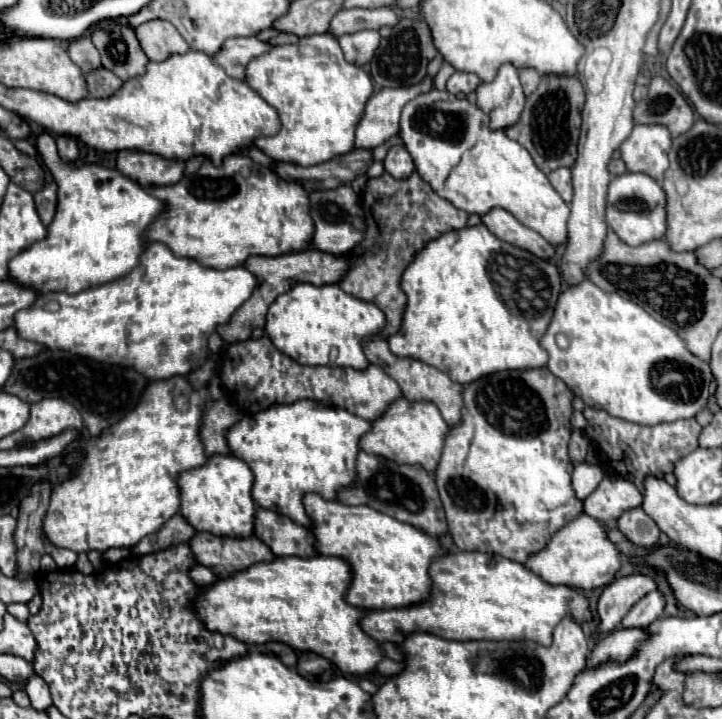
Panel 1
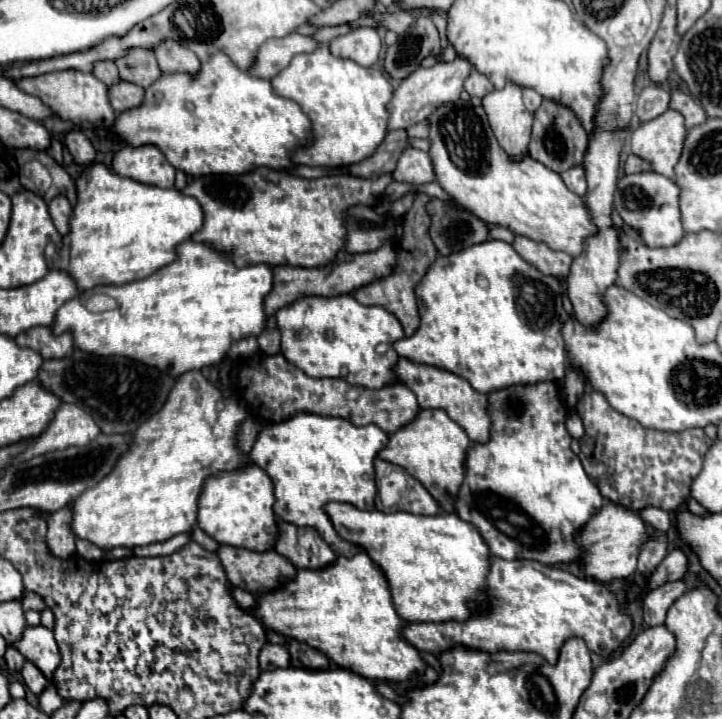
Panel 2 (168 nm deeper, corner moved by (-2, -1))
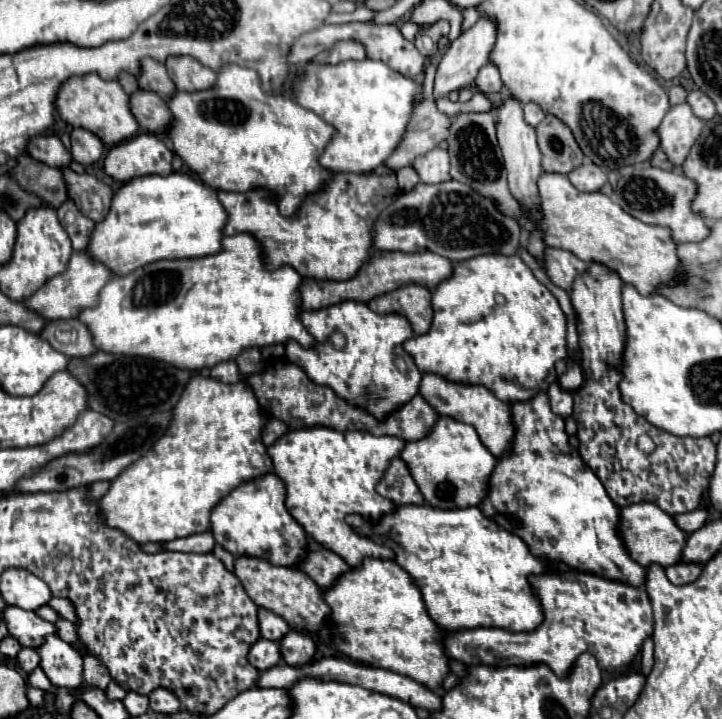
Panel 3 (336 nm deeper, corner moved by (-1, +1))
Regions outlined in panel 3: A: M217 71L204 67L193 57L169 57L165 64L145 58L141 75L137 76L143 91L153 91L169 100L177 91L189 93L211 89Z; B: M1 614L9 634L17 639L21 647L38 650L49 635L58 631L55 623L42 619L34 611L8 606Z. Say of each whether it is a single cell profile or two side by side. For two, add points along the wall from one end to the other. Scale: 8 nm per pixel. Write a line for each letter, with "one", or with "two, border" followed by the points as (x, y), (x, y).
A: two, border (165, 64), (167, 75), (175, 84), (177, 90)
B: one

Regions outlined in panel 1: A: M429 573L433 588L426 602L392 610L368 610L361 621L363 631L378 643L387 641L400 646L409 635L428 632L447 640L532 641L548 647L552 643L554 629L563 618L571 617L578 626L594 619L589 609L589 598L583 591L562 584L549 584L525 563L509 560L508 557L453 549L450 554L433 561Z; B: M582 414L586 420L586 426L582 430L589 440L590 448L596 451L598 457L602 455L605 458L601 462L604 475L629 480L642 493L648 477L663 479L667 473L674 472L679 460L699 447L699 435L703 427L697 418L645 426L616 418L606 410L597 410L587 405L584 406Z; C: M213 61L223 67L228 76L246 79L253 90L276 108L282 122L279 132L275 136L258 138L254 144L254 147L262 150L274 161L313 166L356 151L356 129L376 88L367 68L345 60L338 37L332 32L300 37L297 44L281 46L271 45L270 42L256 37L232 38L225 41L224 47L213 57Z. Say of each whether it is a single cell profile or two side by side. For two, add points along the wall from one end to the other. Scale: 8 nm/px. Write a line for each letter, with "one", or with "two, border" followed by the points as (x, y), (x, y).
A: one
B: one
C: two, border (274, 45), (269, 51), (266, 51), (247, 66), (246, 78)

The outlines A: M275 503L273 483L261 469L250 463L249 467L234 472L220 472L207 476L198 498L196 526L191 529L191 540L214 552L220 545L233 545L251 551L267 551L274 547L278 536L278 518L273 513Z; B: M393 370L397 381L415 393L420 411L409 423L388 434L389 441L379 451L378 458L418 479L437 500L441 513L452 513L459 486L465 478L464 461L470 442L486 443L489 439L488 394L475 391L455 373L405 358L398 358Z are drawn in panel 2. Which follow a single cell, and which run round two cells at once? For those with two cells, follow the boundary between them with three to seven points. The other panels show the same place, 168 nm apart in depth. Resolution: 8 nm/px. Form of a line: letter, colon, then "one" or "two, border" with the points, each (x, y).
A: two, border (196, 526), (208, 534), (219, 543)
B: two, border (420, 409), (440, 408), (463, 429), (470, 441)

